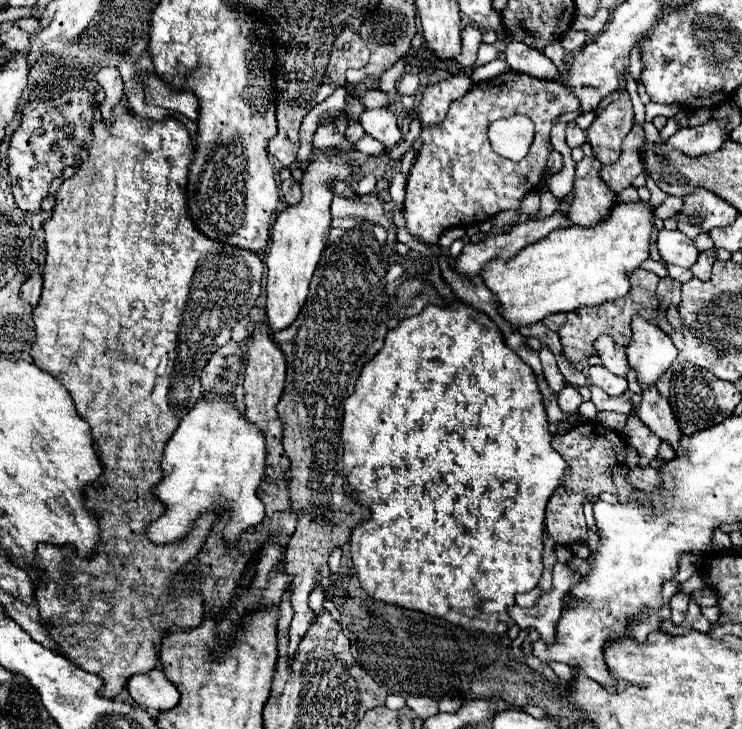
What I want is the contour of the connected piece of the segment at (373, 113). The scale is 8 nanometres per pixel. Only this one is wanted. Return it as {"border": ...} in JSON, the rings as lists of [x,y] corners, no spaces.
{"border":[[[389,108],[365,110],[359,122],[365,128],[365,132],[371,134],[375,140],[379,140],[387,150],[393,148],[401,140],[401,132],[399,132],[395,114]]]}

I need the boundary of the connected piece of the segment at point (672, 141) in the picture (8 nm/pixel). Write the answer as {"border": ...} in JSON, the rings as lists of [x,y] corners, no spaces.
{"border":[[[709,120],[697,128],[681,128],[667,140],[667,148],[679,150],[689,158],[717,152],[725,144],[723,124],[725,120]]]}

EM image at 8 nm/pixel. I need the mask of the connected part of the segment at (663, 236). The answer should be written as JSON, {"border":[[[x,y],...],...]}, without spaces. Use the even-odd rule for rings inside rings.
{"border":[[[659,230],[659,238],[657,238],[657,248],[659,254],[665,262],[665,266],[683,266],[683,268],[691,268],[697,262],[697,248],[693,244],[691,238],[683,236],[683,232],[679,230]]]}

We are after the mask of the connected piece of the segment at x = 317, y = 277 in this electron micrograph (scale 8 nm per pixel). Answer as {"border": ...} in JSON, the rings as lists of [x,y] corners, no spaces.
{"border":[[[347,230],[341,240],[333,242],[325,248],[321,262],[311,280],[311,292],[301,308],[297,320],[281,330],[275,332],[271,338],[279,344],[285,362],[287,362],[287,380],[281,402],[277,404],[277,414],[283,426],[283,448],[287,458],[291,460],[289,470],[285,472],[291,510],[297,514],[297,530],[293,532],[289,546],[281,558],[281,564],[275,570],[291,576],[291,604],[295,610],[291,628],[289,628],[289,656],[295,654],[301,638],[309,630],[315,620],[315,612],[309,608],[307,600],[315,588],[323,592],[331,586],[331,570],[327,566],[329,556],[335,548],[343,548],[353,532],[353,528],[369,518],[367,508],[363,508],[355,498],[343,492],[343,466],[341,466],[341,416],[345,400],[355,390],[355,382],[363,370],[363,366],[383,348],[387,324],[389,324],[389,298],[385,294],[385,282],[375,276],[371,270],[367,256],[361,252],[367,234],[361,230]]]}

